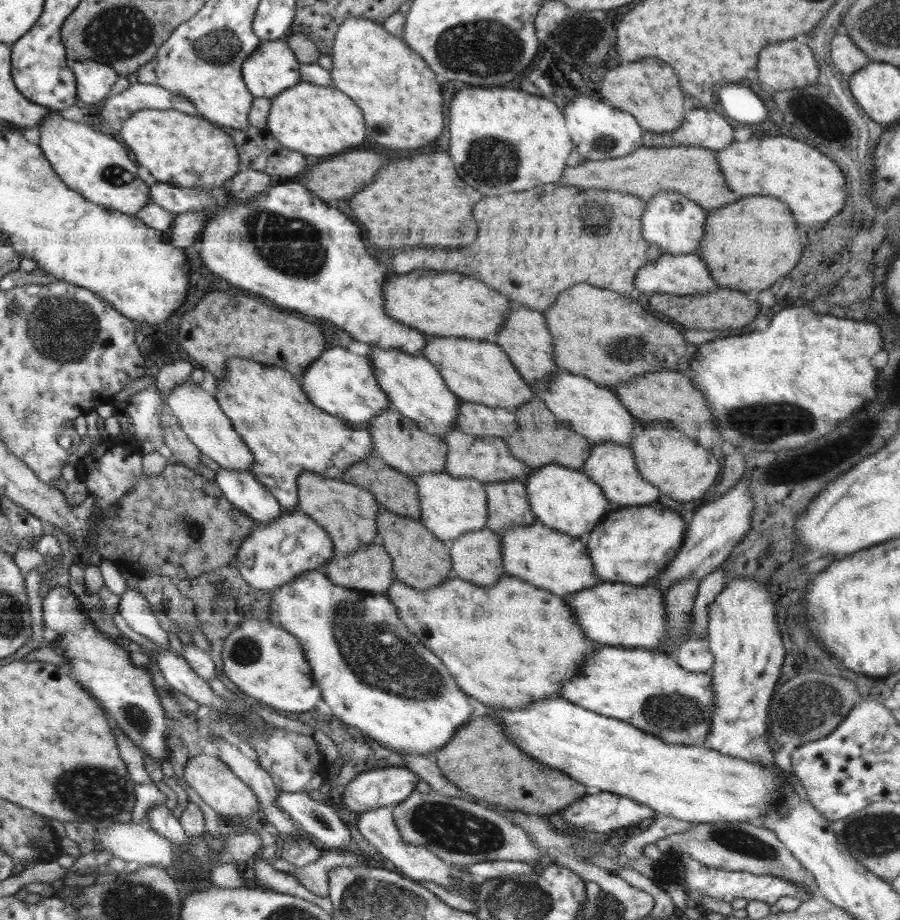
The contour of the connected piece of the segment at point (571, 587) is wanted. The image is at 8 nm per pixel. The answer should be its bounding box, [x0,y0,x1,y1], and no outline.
[500,520,600,598]

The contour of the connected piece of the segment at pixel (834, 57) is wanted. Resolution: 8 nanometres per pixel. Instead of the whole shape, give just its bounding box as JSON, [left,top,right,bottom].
[830,32,871,78]

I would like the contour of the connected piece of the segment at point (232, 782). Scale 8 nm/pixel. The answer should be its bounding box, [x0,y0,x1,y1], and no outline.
[183,753,261,819]

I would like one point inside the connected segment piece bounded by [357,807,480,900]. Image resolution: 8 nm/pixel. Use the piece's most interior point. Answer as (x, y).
(415, 862)

